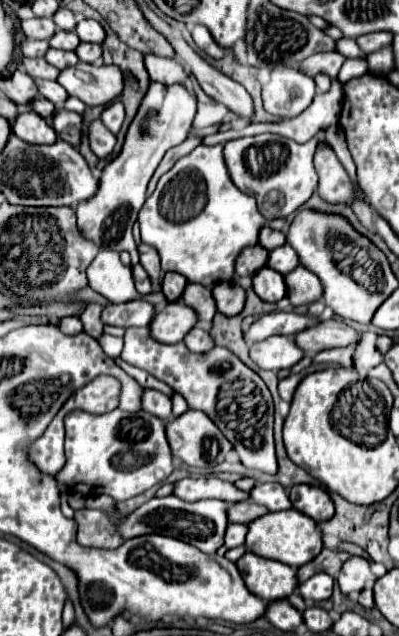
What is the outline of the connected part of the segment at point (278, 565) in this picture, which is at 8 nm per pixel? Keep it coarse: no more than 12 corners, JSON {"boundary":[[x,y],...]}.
{"boundary":[[245,552],[237,568],[265,602],[287,598],[295,568]]}

